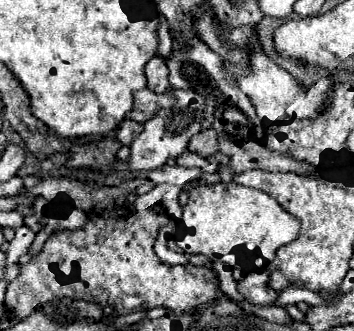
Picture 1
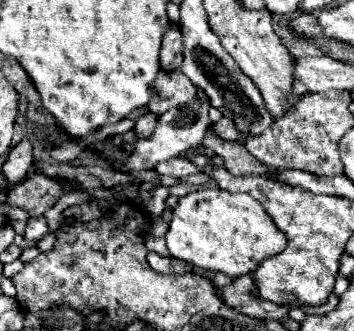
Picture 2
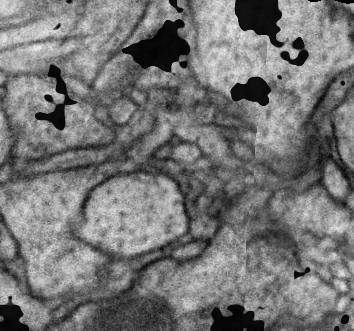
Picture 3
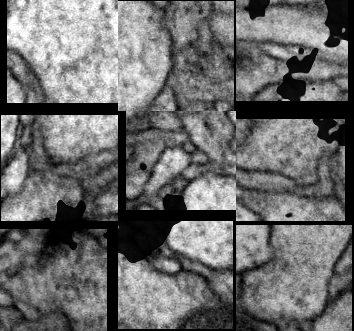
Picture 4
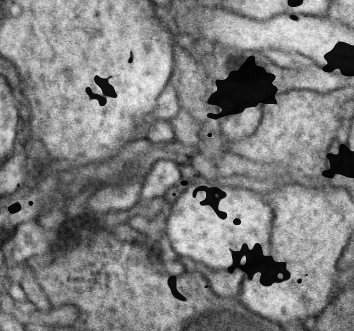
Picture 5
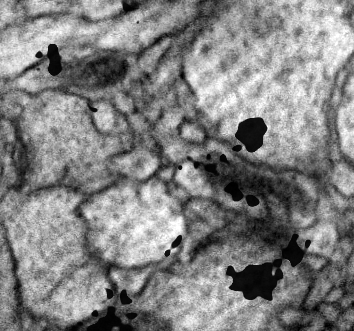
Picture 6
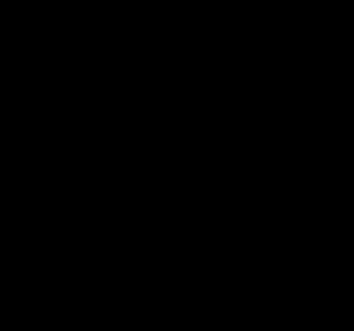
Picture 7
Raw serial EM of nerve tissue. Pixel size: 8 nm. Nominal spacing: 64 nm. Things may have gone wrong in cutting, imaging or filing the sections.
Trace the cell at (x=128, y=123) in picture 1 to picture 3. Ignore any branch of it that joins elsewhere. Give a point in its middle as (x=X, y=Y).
(x=204, y=113)

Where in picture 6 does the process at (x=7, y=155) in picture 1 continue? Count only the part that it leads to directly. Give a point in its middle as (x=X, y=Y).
(x=345, y=178)

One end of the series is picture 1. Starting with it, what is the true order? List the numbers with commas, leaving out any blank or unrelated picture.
1, 2, 3, 4, 5, 6

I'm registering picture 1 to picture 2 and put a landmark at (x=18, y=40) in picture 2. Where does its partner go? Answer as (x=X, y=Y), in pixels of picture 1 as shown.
(x=8, y=48)

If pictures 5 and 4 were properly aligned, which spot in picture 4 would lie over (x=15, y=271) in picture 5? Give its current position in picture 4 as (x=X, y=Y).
(x=4, y=279)

